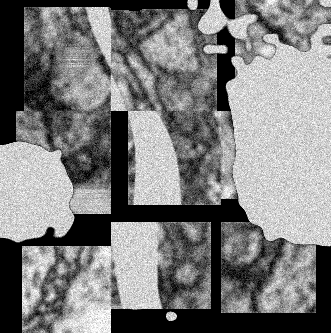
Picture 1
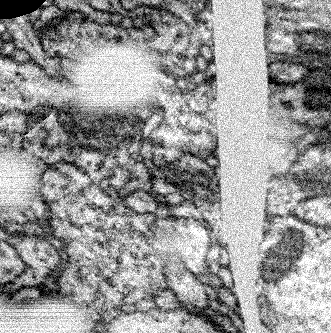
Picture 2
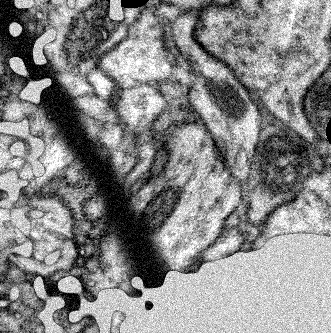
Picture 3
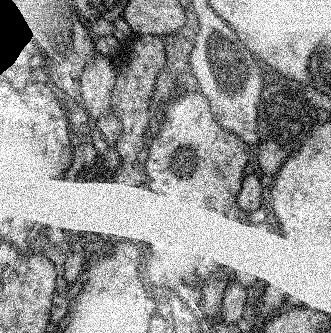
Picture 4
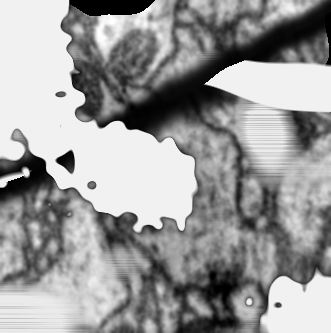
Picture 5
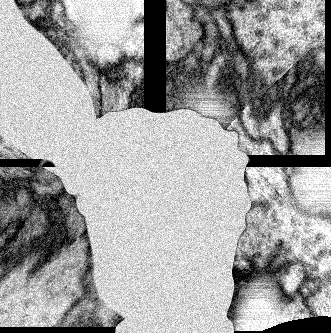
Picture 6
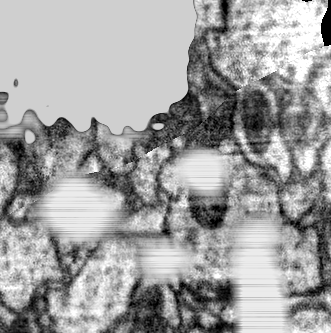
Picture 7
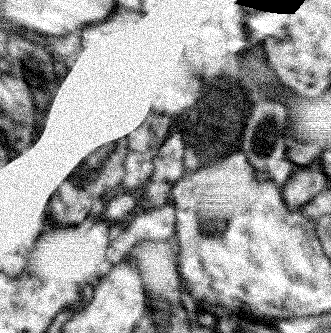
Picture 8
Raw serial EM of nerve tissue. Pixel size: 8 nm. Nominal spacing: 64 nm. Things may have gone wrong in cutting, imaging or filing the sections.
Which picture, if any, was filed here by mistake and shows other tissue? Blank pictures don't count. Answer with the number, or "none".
2

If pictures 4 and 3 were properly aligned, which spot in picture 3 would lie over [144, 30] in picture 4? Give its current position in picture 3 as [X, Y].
[124, 82]

